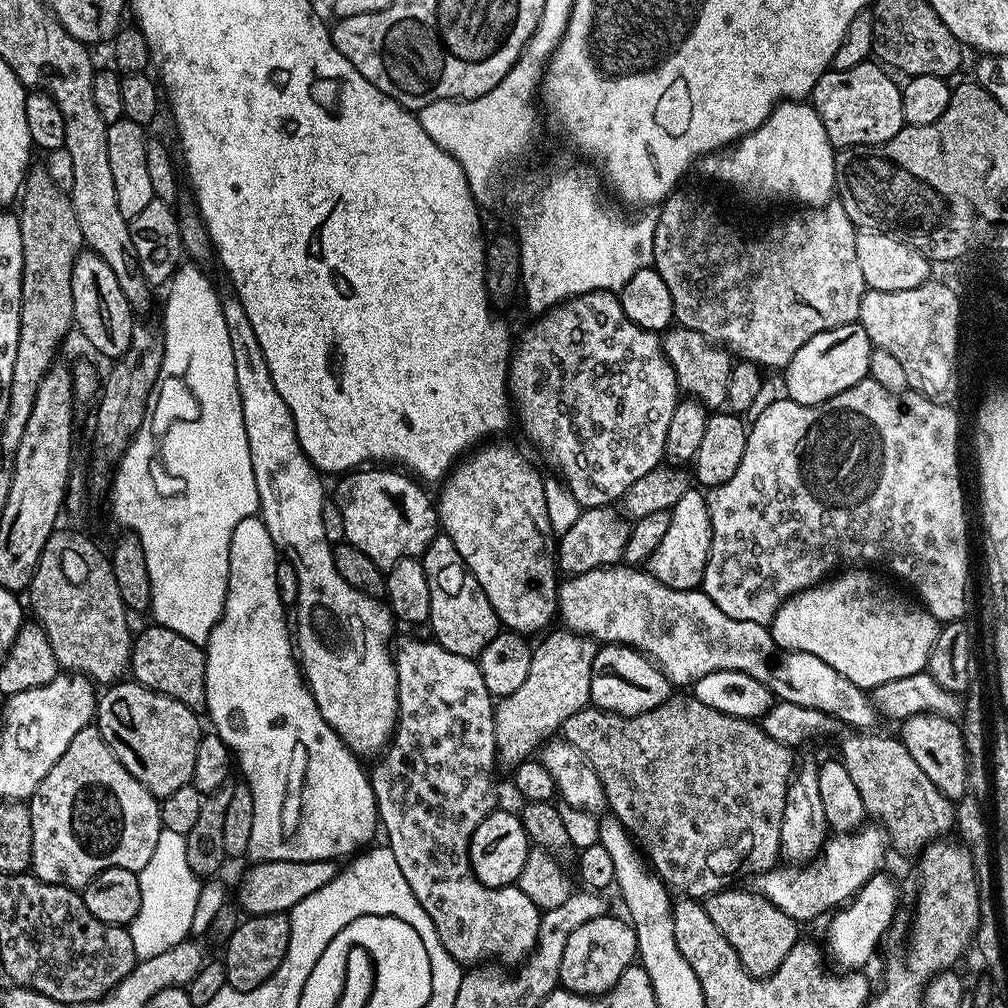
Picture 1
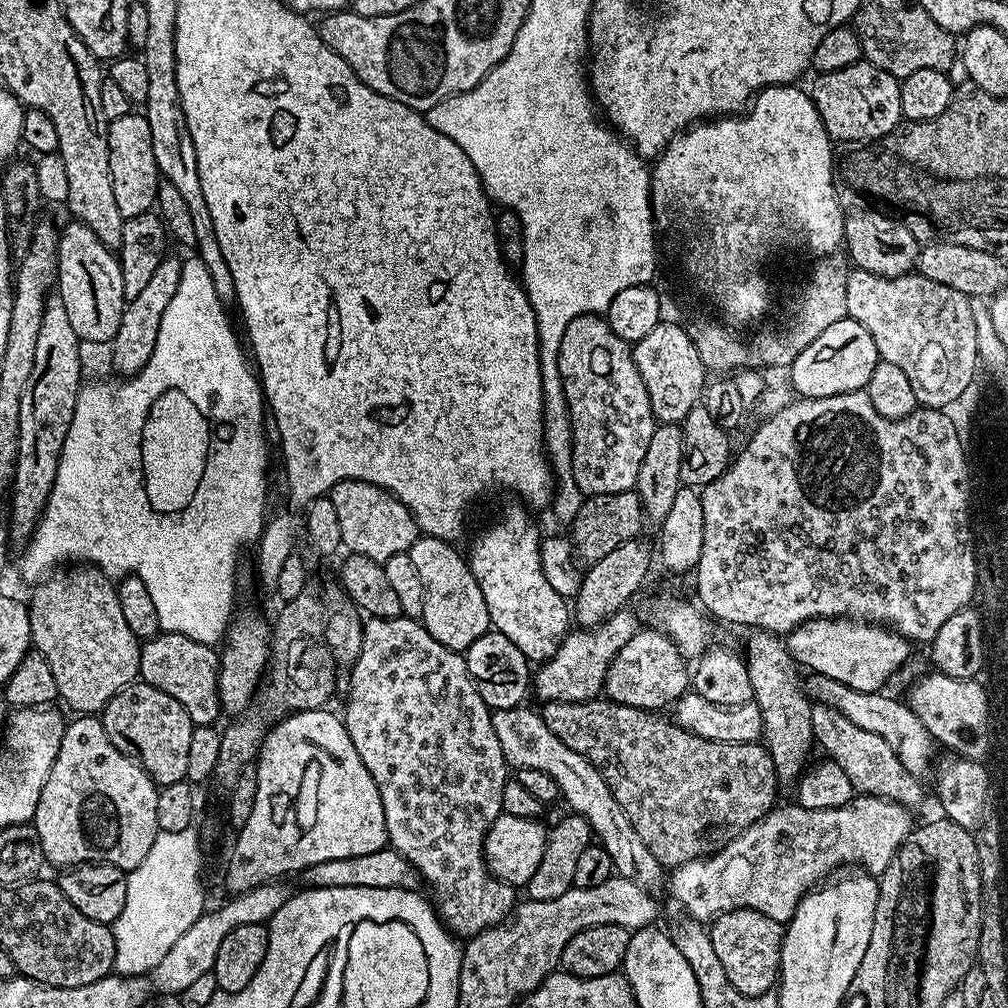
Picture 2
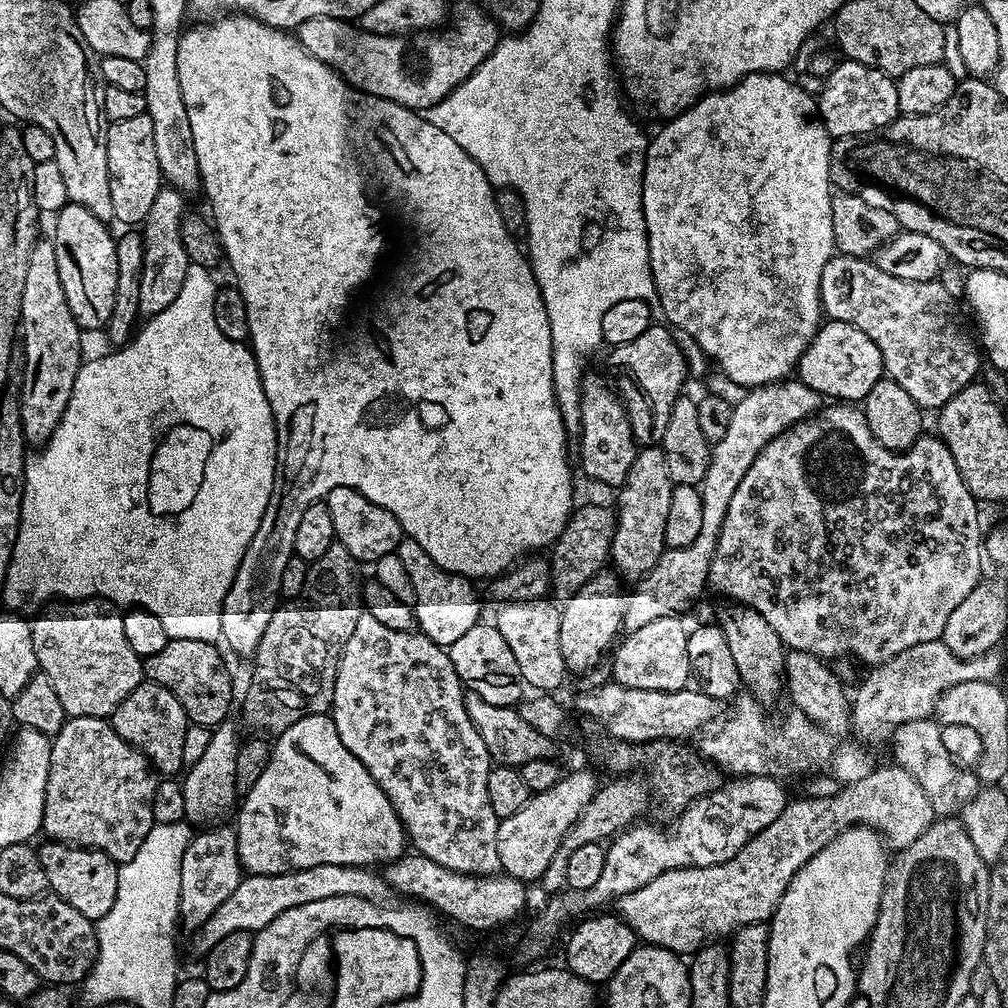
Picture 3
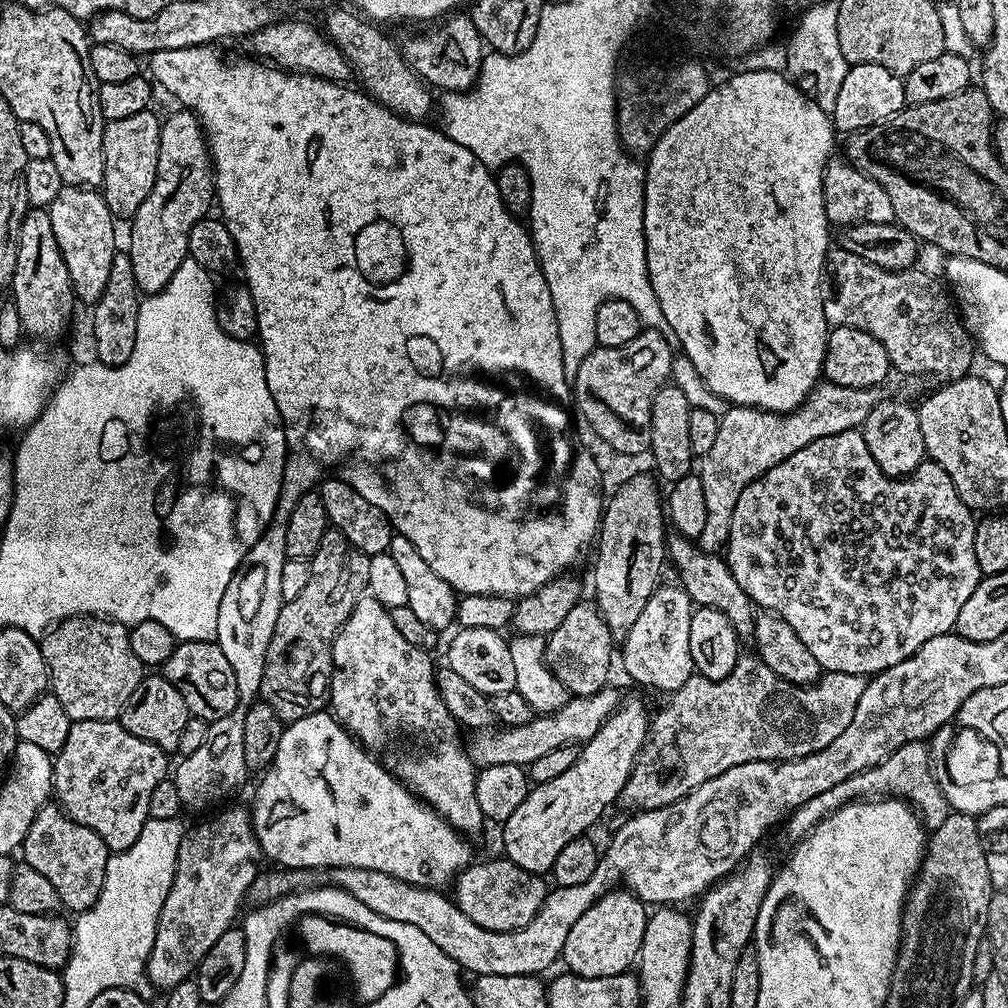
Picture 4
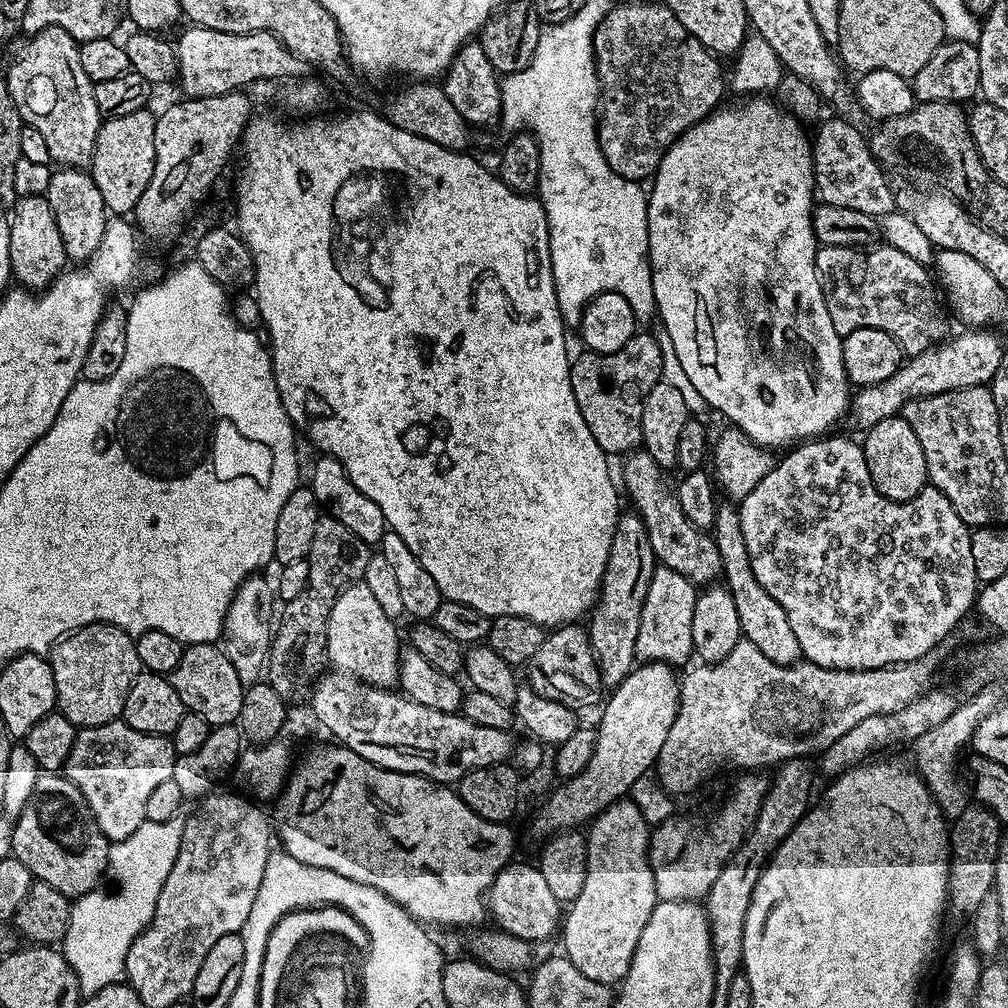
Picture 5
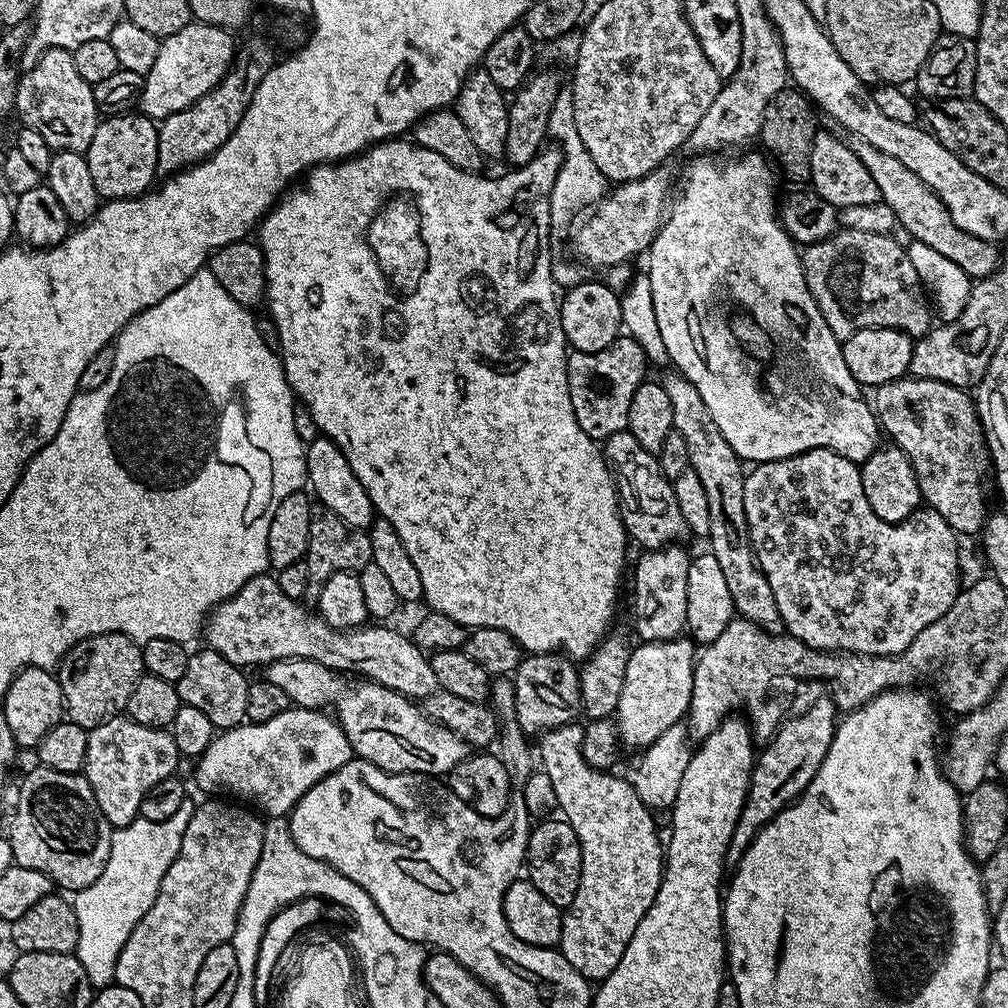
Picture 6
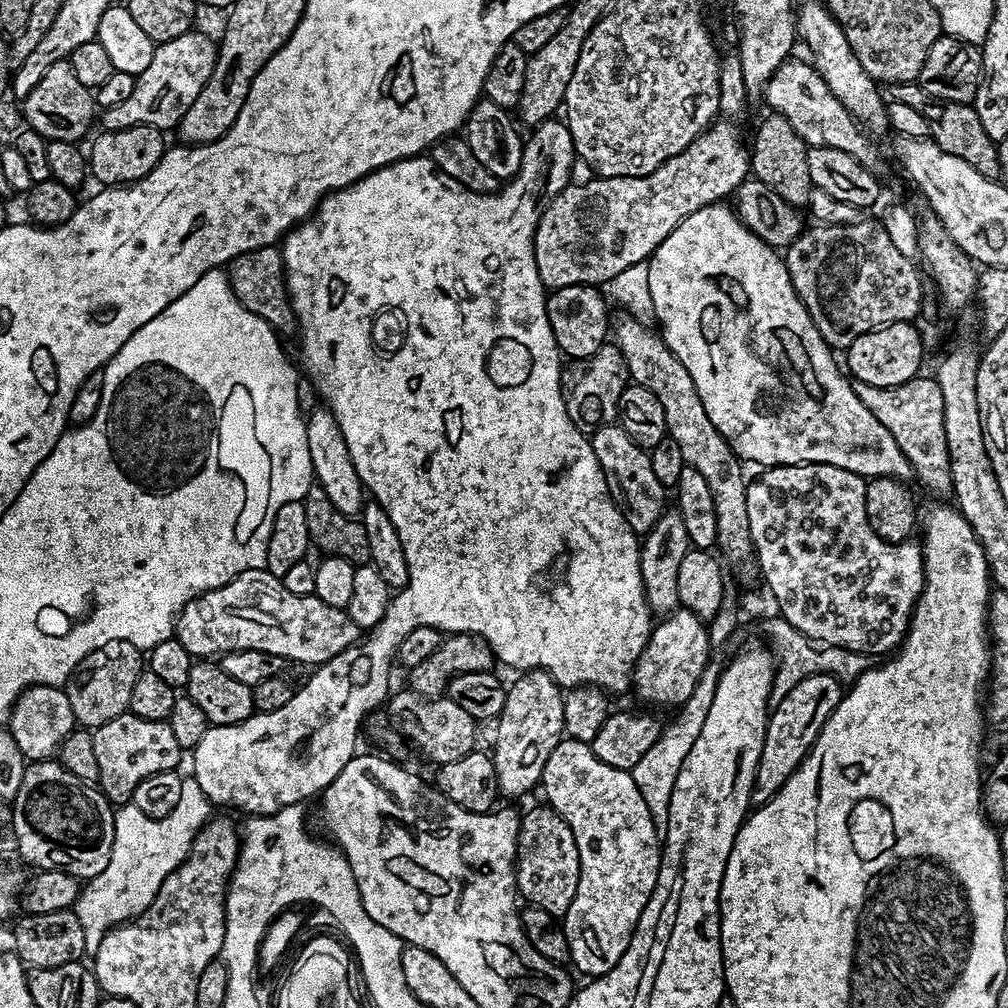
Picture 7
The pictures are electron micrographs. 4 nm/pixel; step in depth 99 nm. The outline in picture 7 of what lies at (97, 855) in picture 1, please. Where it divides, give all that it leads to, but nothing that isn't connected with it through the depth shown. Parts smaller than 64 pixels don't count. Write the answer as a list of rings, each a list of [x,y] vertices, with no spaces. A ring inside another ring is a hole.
[[[125,714],[95,729],[92,737],[100,771],[98,787],[113,805],[123,806],[129,803],[142,778],[150,778],[150,774],[155,772],[170,772],[181,767],[182,749],[174,739],[174,730],[170,730],[165,721]]]

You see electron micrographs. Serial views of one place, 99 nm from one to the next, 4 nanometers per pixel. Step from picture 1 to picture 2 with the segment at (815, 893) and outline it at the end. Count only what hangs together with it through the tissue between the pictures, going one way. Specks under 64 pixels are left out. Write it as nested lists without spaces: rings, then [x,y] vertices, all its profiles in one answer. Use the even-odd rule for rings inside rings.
[[[856,794],[852,800],[846,802],[845,805],[837,808],[822,808],[822,809],[804,809],[796,802],[791,802],[780,808],[781,806],[773,807],[771,812],[761,818],[759,824],[752,824],[750,827],[743,829],[739,834],[731,837],[732,841],[725,846],[721,852],[713,851],[711,854],[705,855],[698,860],[691,860],[682,866],[671,869],[670,872],[670,888],[672,884],[672,896],[681,904],[683,911],[692,919],[701,922],[711,922],[716,917],[726,914],[735,908],[749,908],[750,910],[758,910],[758,914],[766,914],[766,918],[774,918],[774,922],[782,925],[787,925],[788,921],[792,919],[795,914],[797,906],[800,904],[800,899],[807,896],[809,892],[813,891],[825,879],[823,878],[827,872],[832,872],[835,868],[840,868],[843,864],[861,864],[863,871],[869,876],[879,877],[886,870],[886,866],[890,866],[890,862],[894,858],[894,854],[902,846],[902,842],[907,840],[908,835],[912,833],[914,821],[912,821],[913,813],[909,809],[903,808],[898,802],[887,800],[886,798],[878,798],[877,796],[865,796],[863,794]]]

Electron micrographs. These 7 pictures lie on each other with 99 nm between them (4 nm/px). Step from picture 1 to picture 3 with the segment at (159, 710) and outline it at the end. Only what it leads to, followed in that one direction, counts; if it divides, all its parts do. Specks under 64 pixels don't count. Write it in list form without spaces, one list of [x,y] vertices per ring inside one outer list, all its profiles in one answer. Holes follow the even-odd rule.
[[[142,682],[131,694],[113,710],[110,723],[114,731],[130,746],[134,746],[148,759],[148,763],[161,777],[172,778],[179,768],[185,767],[182,758],[182,741],[190,723],[182,710],[178,698],[162,686]]]

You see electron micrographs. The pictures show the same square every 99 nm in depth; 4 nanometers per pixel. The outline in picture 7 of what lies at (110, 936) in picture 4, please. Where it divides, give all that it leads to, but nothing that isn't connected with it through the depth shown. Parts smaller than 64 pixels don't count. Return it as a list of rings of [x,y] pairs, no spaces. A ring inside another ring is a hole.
[[[185,778],[182,782],[182,799],[179,800],[178,806],[174,806],[172,813],[166,814],[166,818],[146,818],[146,814],[142,814],[142,810],[138,810],[138,806],[130,802],[115,809],[116,829],[114,846],[110,850],[110,862],[106,862],[106,870],[102,870],[102,874],[98,874],[81,887],[80,897],[74,905],[78,922],[82,922],[82,934],[86,934],[85,953],[96,953],[107,932],[143,914],[149,902],[158,894],[160,884],[187,858],[194,838],[200,833],[202,826],[208,823],[213,815],[212,811],[213,805],[209,803],[198,782],[192,778]]]

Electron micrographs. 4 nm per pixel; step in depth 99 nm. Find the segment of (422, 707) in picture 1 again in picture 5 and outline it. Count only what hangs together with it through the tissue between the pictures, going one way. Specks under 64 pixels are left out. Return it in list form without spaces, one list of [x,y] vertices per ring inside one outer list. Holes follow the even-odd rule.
[[[363,582],[347,584],[346,587],[341,588],[338,598],[330,610],[327,663],[335,671],[345,672],[347,676],[352,676],[363,684],[371,684],[373,688],[395,689],[400,683],[400,658],[402,655],[396,624],[397,621],[393,617],[387,616],[382,611],[382,606],[378,606],[374,594],[370,594],[370,586],[366,586]]]

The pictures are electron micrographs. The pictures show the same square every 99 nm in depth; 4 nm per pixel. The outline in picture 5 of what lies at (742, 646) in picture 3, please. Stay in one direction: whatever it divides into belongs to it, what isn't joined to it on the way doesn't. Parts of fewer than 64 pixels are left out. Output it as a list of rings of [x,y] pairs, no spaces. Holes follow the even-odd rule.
[[[643,450],[633,451],[625,460],[628,461],[624,464],[624,484],[622,480],[622,488],[623,491],[624,488],[628,491],[629,498],[636,503],[635,515],[640,516],[646,526],[646,534],[650,538],[650,546],[654,550],[657,561],[663,567],[678,570],[678,574],[682,574],[691,584],[697,586],[711,585],[715,581],[712,579],[715,576],[717,579],[721,575],[720,567],[722,566],[722,558],[716,545],[716,539],[707,531],[694,527],[690,518],[686,518],[686,514],[682,514],[682,502],[678,502],[676,484],[673,481],[668,481],[669,473],[662,466],[658,466],[658,462],[654,462],[654,458],[650,458],[648,452]]]

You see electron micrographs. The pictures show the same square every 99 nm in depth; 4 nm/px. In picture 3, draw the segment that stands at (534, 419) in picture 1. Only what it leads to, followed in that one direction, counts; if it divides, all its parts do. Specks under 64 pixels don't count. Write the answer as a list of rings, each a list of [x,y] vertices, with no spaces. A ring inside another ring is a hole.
[[[585,375],[580,386],[580,464],[592,480],[600,484],[623,484],[630,466],[634,462],[638,445],[632,435],[632,424],[628,420],[628,409],[604,385],[600,376]]]

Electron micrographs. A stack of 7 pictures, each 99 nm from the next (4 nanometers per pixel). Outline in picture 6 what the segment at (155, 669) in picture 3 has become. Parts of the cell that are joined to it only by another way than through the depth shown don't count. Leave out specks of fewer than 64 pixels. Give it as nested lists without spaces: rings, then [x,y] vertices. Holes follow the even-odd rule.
[[[201,647],[201,652],[193,651],[186,662],[186,672],[175,683],[176,692],[181,701],[190,706],[202,710],[210,722],[214,722],[217,730],[237,728],[245,723],[248,711],[246,710],[246,698],[248,697],[249,677],[236,665],[230,663],[222,654],[218,654],[213,648]]]

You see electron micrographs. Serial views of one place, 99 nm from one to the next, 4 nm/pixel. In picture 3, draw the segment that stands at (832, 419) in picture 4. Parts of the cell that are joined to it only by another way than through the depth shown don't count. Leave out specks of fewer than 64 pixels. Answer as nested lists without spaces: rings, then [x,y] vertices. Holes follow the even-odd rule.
[[[799,378],[782,380],[778,384],[764,384],[761,388],[747,389],[745,397],[732,406],[730,427],[726,435],[711,445],[712,457],[710,466],[704,475],[704,481],[698,485],[702,498],[702,530],[694,542],[685,548],[665,547],[664,552],[654,562],[648,573],[635,581],[632,593],[627,593],[623,631],[642,630],[646,622],[654,622],[658,618],[680,616],[709,587],[708,571],[710,562],[716,557],[716,543],[722,530],[722,522],[726,518],[727,507],[738,490],[738,482],[746,478],[746,470],[758,458],[758,454],[774,438],[795,424],[801,424],[809,416],[821,411],[822,397],[810,386],[806,386]]]

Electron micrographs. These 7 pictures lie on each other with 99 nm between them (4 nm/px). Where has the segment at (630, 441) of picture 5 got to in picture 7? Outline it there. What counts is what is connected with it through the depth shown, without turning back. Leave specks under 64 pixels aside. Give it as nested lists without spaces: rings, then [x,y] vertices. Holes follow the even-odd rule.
[[[605,342],[595,354],[588,357],[581,368],[584,368],[581,372],[575,372],[574,369],[565,367],[560,373],[560,389],[566,402],[568,417],[575,424],[588,430],[613,423],[620,415],[618,398],[622,398],[622,390],[630,383],[626,358],[622,358],[622,350],[615,342]]]

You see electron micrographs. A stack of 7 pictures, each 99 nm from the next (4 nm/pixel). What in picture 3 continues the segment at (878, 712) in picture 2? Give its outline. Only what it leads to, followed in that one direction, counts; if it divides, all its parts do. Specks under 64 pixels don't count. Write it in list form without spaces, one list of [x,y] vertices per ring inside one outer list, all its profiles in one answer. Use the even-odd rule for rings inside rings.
[[[915,719],[902,723],[892,732],[892,754],[897,767],[906,769],[926,791],[931,808],[938,818],[957,815],[977,795],[980,782],[951,756],[942,741],[941,725],[933,719]]]

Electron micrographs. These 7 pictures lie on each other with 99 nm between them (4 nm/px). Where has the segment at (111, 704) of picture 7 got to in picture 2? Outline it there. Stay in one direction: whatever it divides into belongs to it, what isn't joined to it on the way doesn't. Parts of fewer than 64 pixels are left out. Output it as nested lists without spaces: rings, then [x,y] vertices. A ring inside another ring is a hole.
[[[68,566],[39,581],[33,587],[36,589],[32,592],[32,600],[27,601],[35,651],[46,658],[50,671],[54,673],[54,682],[60,691],[59,699],[65,700],[76,714],[103,713],[110,698],[128,687],[140,674],[141,641],[126,626],[116,587],[109,577],[91,566]]]

